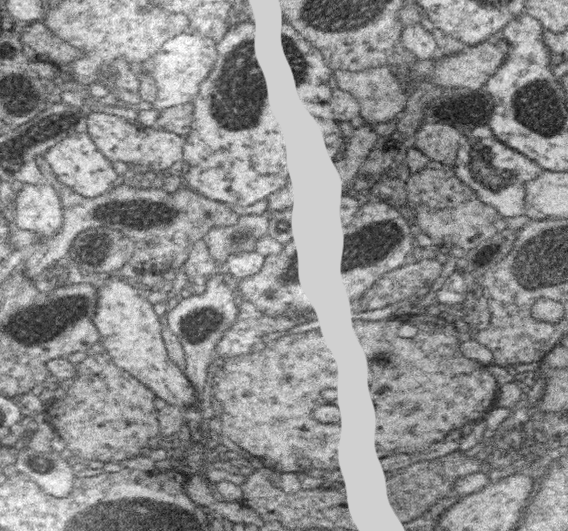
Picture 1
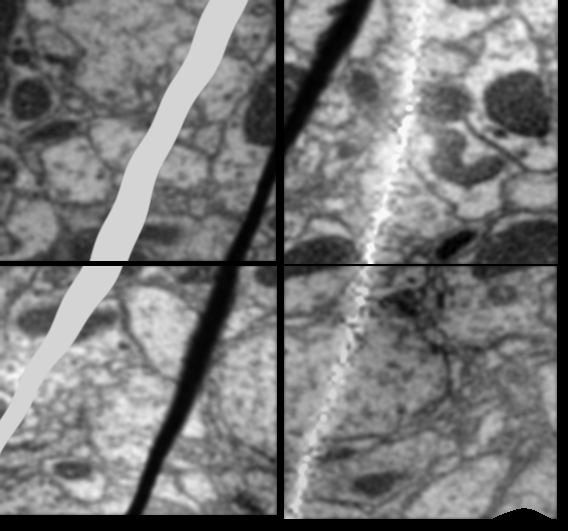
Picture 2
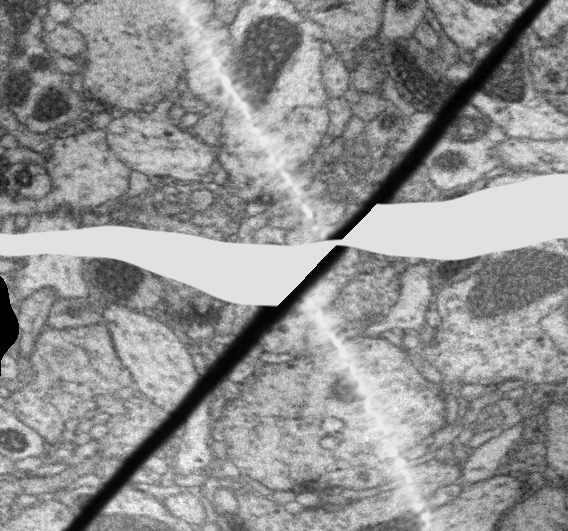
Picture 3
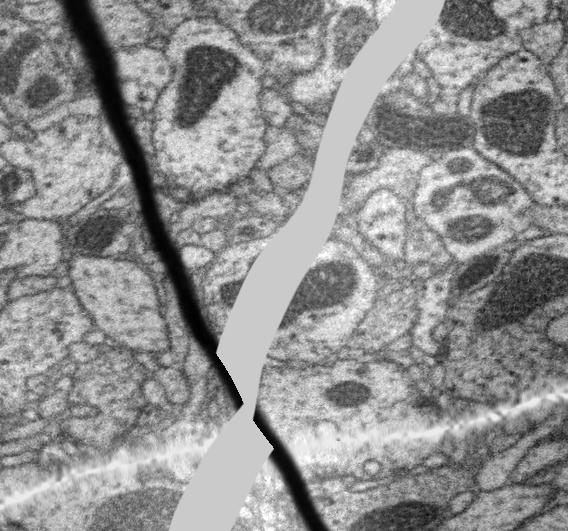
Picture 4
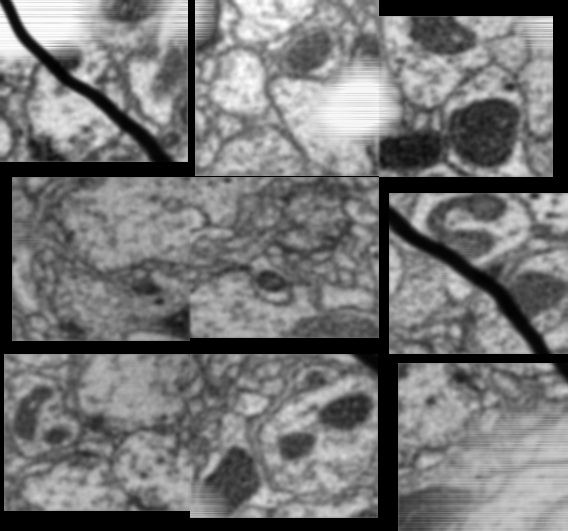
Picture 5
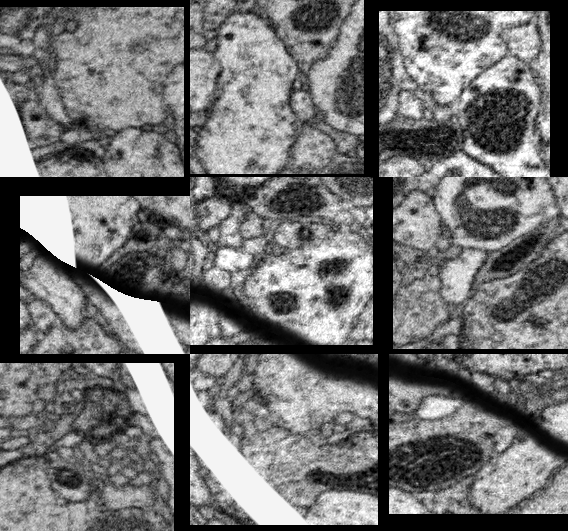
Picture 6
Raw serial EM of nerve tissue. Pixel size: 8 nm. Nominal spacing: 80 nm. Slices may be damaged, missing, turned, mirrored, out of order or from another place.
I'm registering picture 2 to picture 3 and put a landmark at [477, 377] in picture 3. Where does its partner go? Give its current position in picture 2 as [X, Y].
[473, 343]

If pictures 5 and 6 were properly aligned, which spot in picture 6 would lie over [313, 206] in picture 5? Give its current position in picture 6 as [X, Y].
[104, 394]

